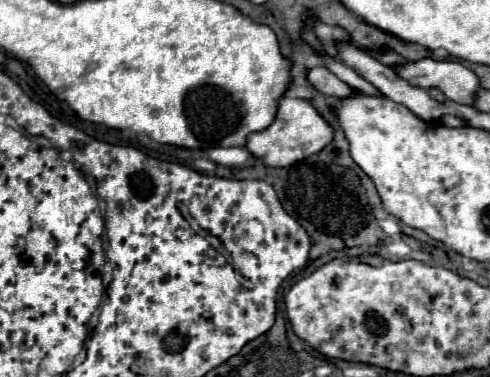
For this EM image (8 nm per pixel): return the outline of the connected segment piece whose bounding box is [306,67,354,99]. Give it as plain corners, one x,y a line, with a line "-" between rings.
312,67
308,69
306,73
306,79
308,83
318,89
322,95
330,95
330,97
336,97
336,99
342,99
342,97
348,97
352,95
352,87
348,87
346,83
342,83
336,75
332,75
326,67

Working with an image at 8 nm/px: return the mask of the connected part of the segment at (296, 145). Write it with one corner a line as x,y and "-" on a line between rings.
282,97
278,103
276,119
270,127
258,133
250,133
246,139
246,149
266,167
290,167
310,155
322,151
332,141
332,127
320,117
320,113
306,99

